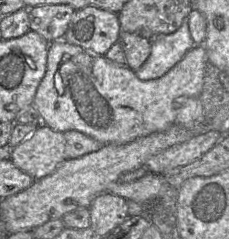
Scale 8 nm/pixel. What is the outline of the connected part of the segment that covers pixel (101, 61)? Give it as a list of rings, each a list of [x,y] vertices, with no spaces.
[[[63,39],[49,42],[46,72],[34,96],[33,105],[42,124],[57,132],[79,131],[104,145],[122,145],[154,132],[164,131],[175,124],[174,100],[177,97],[200,97],[207,68],[207,50],[194,45],[184,57],[162,77],[142,81],[125,64],[116,64],[105,56],[96,55]]]

